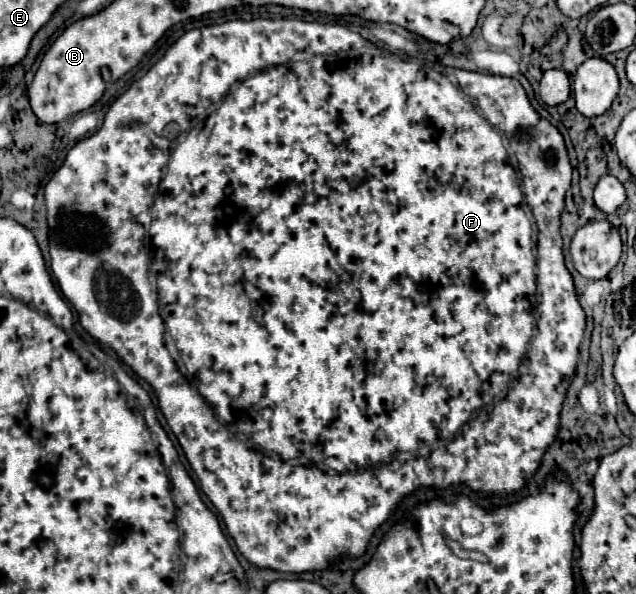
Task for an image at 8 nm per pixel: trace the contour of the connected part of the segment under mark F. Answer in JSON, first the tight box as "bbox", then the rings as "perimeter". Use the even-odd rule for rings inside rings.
{"bbox":[44,19,586,573],"perimeter":[[[236,19],[186,31],[142,79],[132,83],[132,87],[116,99],[116,105],[122,105],[124,109],[126,105],[132,105],[132,119],[116,119],[112,125],[106,121],[94,135],[78,141],[44,189],[50,227],[50,267],[64,297],[76,307],[80,325],[94,339],[110,345],[138,377],[154,387],[158,405],[200,479],[201,491],[218,509],[238,551],[252,565],[282,573],[308,573],[328,569],[342,557],[360,557],[374,531],[420,487],[448,489],[450,485],[466,485],[480,497],[510,497],[528,485],[538,471],[546,449],[558,435],[560,411],[576,371],[586,315],[578,303],[572,275],[564,265],[562,235],[558,233],[564,195],[571,187],[573,172],[566,143],[562,133],[534,111],[518,79],[458,68],[444,71],[438,62],[420,62],[412,57],[400,59],[399,55],[376,47],[339,23]],[[302,51],[312,57],[302,59]],[[202,113],[206,119],[200,129],[194,127],[194,149],[186,149],[186,141],[180,141],[176,149],[168,153],[170,141],[162,135],[166,125],[176,123],[180,131],[190,131],[192,121]],[[488,119],[496,119],[494,125],[490,125]],[[502,137],[508,139],[508,147],[514,151],[523,180],[522,191]],[[152,203],[152,225],[150,231],[146,231],[136,217],[142,211],[151,212]],[[530,222],[535,232],[532,232]],[[150,269],[156,277],[156,291],[150,289]],[[164,329],[170,331],[188,377],[198,391],[186,381],[168,355],[168,349],[164,347]],[[488,405],[492,405],[490,410],[481,410],[478,417],[472,418],[476,411]],[[224,423],[236,427],[236,431],[244,433],[254,445],[280,455],[284,461],[310,461],[306,465],[328,467],[336,471],[336,475],[322,473],[316,467],[292,467],[280,459],[270,459],[248,449],[244,443],[232,439],[232,433]],[[436,441],[450,443],[442,449],[434,449],[428,459],[410,459],[408,465],[380,465],[398,451],[418,453],[420,447],[434,445]]]}

